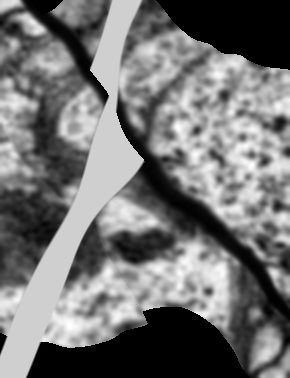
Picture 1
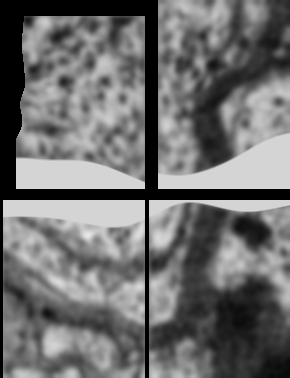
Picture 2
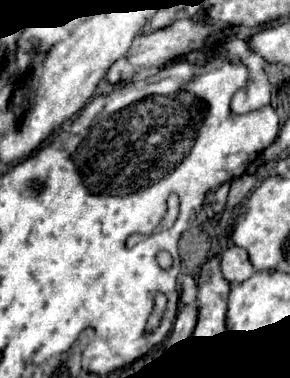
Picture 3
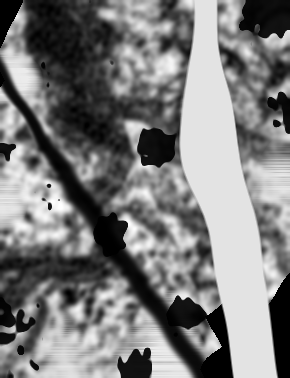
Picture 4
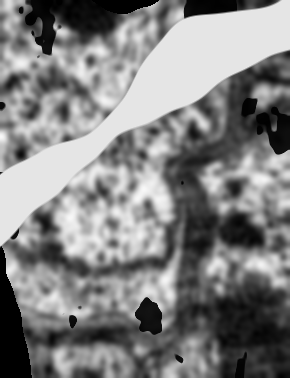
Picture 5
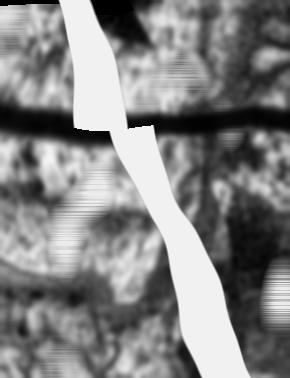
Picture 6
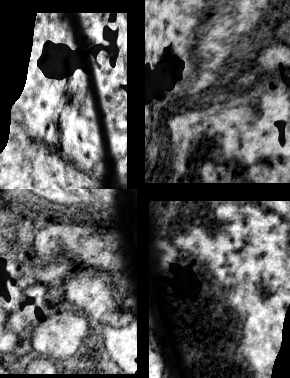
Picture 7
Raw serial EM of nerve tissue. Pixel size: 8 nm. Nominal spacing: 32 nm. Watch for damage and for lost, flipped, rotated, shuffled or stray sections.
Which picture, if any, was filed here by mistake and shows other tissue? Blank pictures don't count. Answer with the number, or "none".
3

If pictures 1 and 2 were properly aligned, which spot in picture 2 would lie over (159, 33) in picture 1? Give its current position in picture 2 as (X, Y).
(7, 253)

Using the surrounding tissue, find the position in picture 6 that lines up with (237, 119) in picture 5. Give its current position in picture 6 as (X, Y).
(239, 78)

